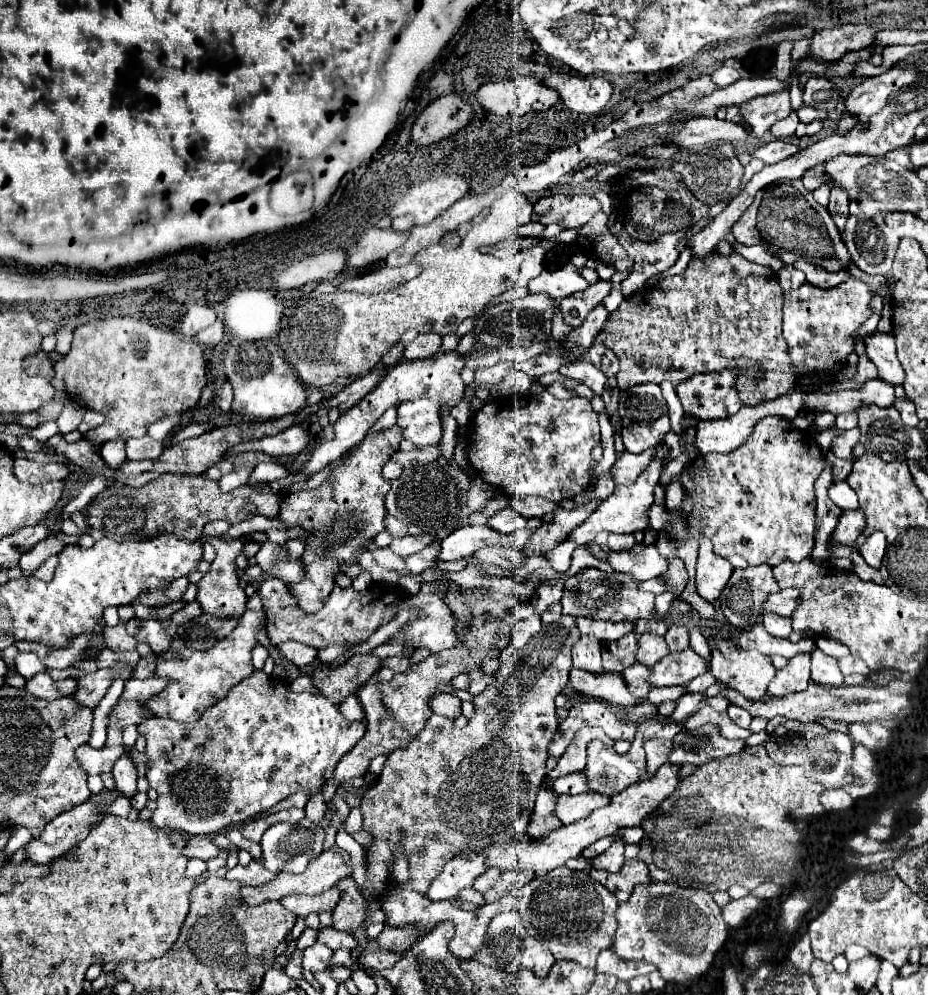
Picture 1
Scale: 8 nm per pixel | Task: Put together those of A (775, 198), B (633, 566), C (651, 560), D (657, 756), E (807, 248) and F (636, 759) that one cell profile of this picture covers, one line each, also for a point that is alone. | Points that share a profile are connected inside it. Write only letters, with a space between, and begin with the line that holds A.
A E
B C
D
F

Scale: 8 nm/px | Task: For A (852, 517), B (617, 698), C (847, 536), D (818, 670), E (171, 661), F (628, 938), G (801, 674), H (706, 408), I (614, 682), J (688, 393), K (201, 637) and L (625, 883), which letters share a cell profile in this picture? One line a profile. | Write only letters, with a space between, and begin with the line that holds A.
A C
B I
D
E
F
G
H J
K
L

